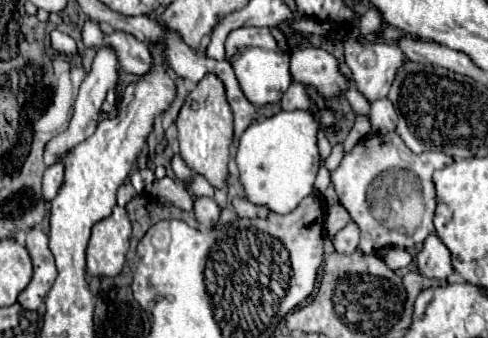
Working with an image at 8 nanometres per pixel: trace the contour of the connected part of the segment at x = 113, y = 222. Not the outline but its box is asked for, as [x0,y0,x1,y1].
[86,207,130,277]

